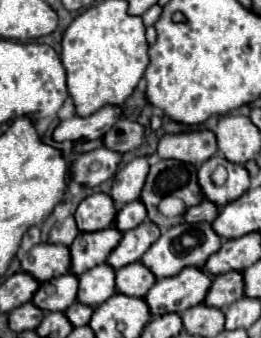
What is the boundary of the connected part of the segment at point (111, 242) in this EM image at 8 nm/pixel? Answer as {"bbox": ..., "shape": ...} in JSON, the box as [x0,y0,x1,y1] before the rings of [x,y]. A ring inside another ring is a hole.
{"bbox":[70,227,122,275],"shape":[[[114,227],[94,231],[94,233],[80,233],[76,241],[70,245],[70,273],[82,275],[84,271],[100,265],[106,261],[110,251],[118,245],[122,233]]]}

